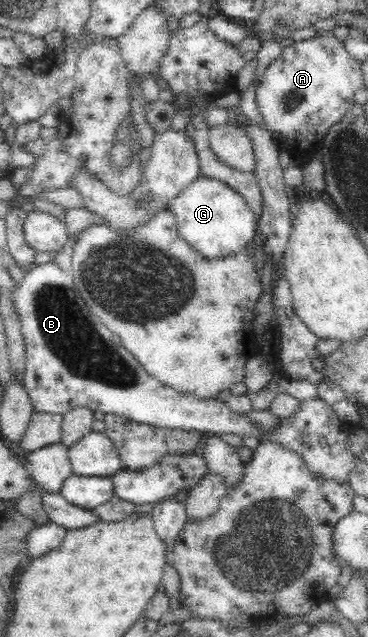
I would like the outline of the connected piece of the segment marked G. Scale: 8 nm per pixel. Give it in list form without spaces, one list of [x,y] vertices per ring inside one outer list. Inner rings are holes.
[[[200,175],[170,203],[182,238],[208,260],[243,252],[253,242],[257,229],[255,214],[250,211],[243,196],[214,178]]]

